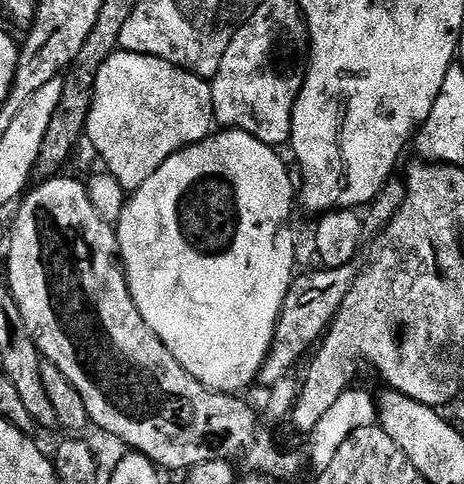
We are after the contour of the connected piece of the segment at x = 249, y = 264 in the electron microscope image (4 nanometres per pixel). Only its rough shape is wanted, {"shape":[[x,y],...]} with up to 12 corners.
{"shape":[[222,129],[127,198],[140,317],[196,381],[255,386],[296,183]]}

